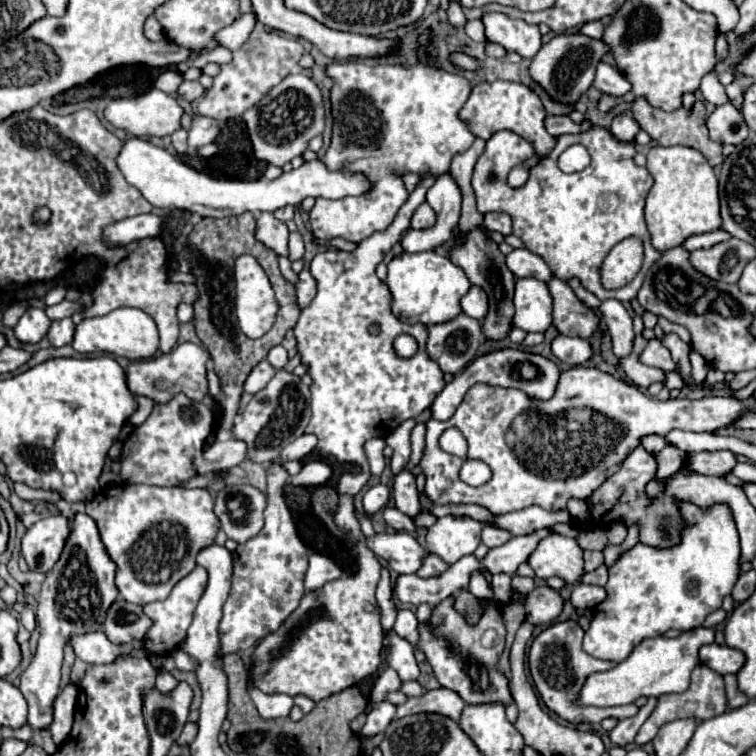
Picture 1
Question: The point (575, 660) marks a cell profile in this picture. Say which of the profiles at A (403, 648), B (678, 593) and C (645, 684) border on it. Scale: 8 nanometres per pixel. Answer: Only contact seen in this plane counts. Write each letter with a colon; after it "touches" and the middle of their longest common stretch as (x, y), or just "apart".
A: apart
B: touches (593, 655)
C: touches (597, 706)

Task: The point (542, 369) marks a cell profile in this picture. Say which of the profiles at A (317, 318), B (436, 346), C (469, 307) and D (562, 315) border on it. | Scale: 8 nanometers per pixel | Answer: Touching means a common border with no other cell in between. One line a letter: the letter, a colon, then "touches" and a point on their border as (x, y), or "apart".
A: touches (436, 395)
B: touches (465, 367)
C: apart
D: apart

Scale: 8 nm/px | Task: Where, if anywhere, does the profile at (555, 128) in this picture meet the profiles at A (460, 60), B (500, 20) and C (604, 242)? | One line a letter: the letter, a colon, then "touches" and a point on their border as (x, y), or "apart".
A: apart
B: apart
C: touches (575, 133)

